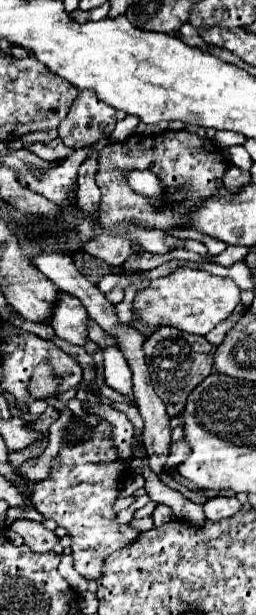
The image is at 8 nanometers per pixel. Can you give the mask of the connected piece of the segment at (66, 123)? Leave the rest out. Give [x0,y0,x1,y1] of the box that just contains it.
[58,90,116,150]

